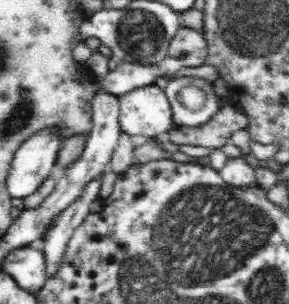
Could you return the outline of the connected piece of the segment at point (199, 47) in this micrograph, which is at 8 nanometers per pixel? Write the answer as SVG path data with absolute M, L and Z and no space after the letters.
M182 27L168 44L168 55L181 60L184 67L199 67L206 63L208 47L203 31Z

